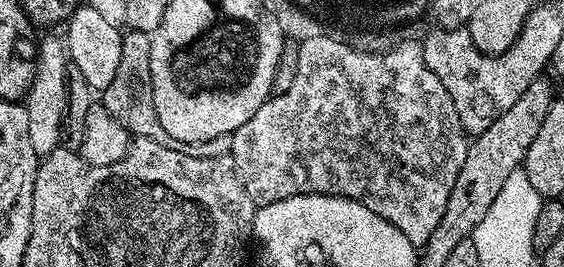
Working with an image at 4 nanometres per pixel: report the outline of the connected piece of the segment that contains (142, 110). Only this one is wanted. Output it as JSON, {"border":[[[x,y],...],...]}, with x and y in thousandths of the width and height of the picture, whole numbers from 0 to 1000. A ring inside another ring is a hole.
{"border":[[[229,109],[216,139],[216,210],[202,300],[181,345],[184,401],[227,483],[229,506],[241,517],[264,517],[275,532],[296,532],[301,554],[316,569],[330,569],[330,584],[378,592],[411,569],[411,506],[379,509],[379,524],[365,524],[356,547],[344,532],[317,532],[298,513],[294,479],[280,449],[280,419],[273,404],[271,307],[266,285],[266,165],[268,131],[261,120]]]}

